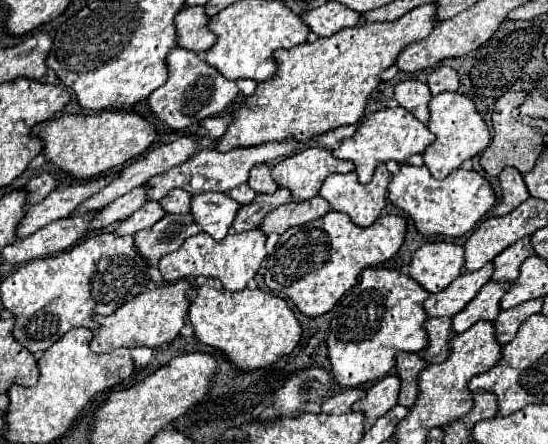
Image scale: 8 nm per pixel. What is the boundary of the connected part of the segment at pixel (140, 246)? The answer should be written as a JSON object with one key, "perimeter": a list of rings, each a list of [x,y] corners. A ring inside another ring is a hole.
{"perimeter":[[[166,214],[154,226],[134,234],[134,246],[148,266],[156,266],[162,256],[178,250],[186,238],[196,236],[200,230],[190,214]]]}

